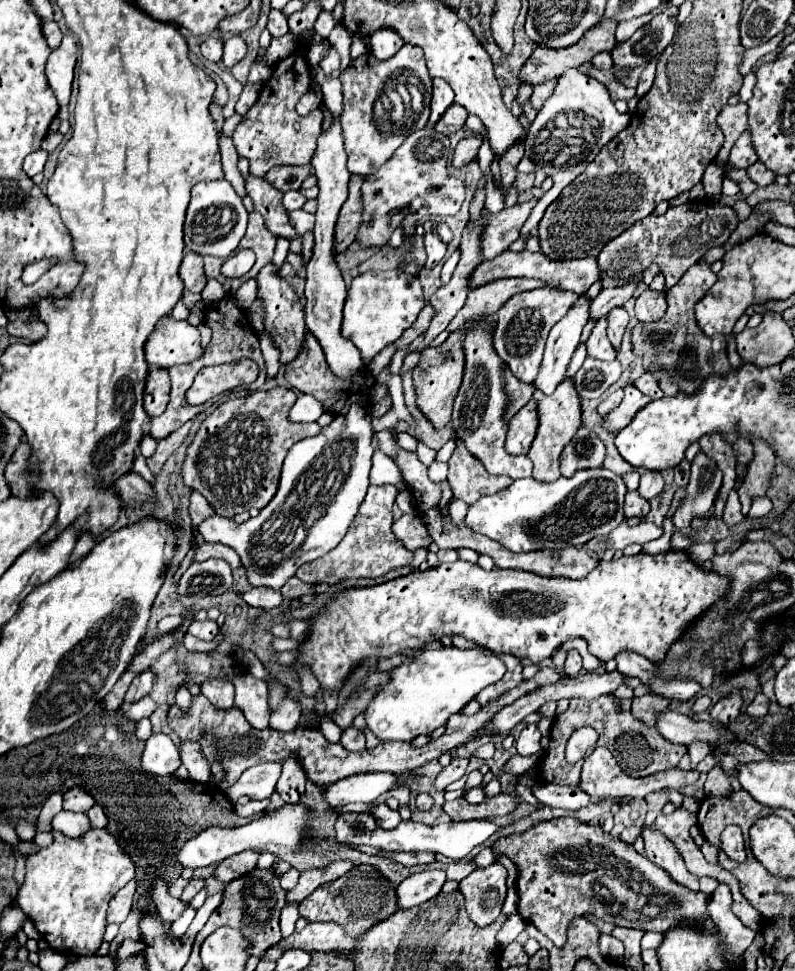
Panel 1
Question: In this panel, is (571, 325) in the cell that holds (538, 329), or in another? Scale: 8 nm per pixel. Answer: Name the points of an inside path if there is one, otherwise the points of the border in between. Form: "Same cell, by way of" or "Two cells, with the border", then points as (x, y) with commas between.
Two cells, with the border (533, 383), (537, 376), (539, 365), (543, 360), (543, 353), (545, 352), (549, 333), (562, 318), (569, 315), (569, 311), (577, 303), (579, 295)

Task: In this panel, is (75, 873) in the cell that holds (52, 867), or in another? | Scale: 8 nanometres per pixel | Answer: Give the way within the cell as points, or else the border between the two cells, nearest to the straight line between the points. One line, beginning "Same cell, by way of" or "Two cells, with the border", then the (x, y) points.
Same cell, by way of (63, 870)

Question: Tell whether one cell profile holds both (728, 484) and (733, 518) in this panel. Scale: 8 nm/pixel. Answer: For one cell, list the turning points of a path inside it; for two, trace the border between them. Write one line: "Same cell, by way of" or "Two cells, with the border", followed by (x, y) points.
Two cells, with the border (722, 517), (725, 508), (726, 498), (728, 497), (728, 494), (733, 489), (735, 489)

